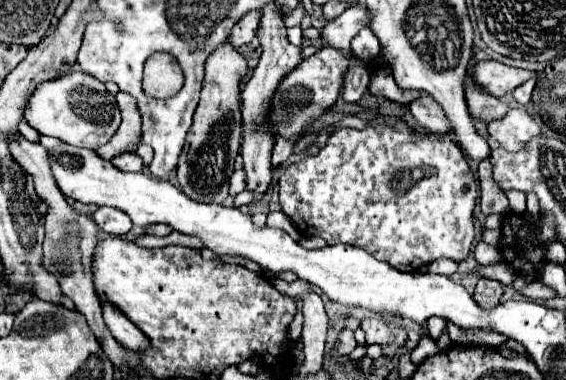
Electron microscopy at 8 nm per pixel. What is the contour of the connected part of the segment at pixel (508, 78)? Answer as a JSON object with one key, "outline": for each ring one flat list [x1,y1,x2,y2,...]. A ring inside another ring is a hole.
{"outline":[[480,61,470,71,470,77,476,87,488,91,490,95,504,97,506,93,522,85,528,77,534,77,534,73,526,69,514,69,498,61]]}

